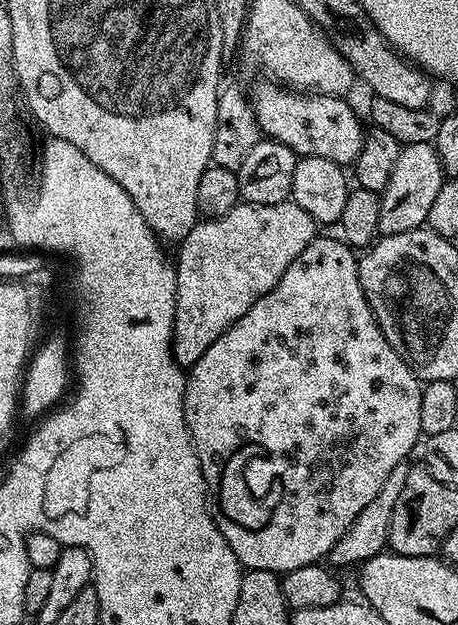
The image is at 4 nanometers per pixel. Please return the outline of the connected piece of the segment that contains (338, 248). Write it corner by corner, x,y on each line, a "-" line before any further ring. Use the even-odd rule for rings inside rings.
316,237
309,246
285,269
277,285
265,297
261,297
225,333
201,353
201,357
186,372
187,384
183,394
185,421
201,465
201,473
207,482
209,506
215,517
217,529
229,541
229,549
244,568
253,571
274,571
286,573
301,569
310,563
326,560
330,551
346,533
351,523
369,501
381,493
381,485
389,481
389,473
397,465
407,463
407,454
416,447
423,435
421,425
421,397
424,384
415,376
409,364
399,356
397,349
385,341
385,333
375,320
373,309
361,289
359,261
356,252
348,247
342,238
323,239

